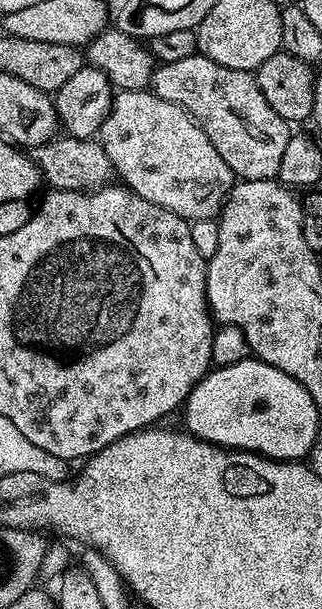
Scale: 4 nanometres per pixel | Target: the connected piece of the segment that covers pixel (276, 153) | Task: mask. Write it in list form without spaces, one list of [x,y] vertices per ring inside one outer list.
[[[196,53],[185,60],[155,65],[149,89],[156,96],[183,106],[239,179],[277,179],[292,126],[276,116],[268,100],[264,100],[264,92],[260,92],[260,84],[251,71],[224,68],[224,64],[216,64]]]

